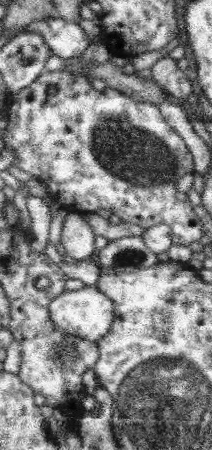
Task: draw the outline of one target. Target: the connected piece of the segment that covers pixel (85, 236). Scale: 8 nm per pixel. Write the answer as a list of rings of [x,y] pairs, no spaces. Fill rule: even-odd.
[[[80,213],[68,214],[63,222],[61,231],[61,243],[64,249],[66,249],[65,255],[70,256],[75,262],[88,261],[96,250],[95,238],[96,235],[94,235],[94,231],[92,231],[92,228],[88,225],[86,219],[82,219]]]

